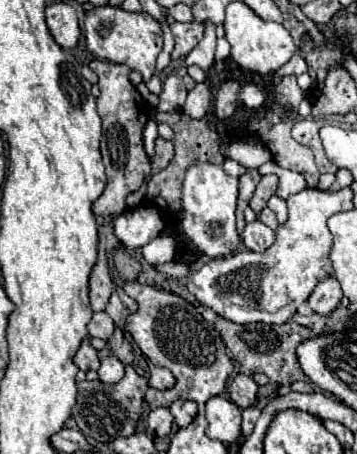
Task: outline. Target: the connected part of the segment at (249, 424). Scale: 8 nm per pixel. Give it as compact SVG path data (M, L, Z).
M249 406L243 410L243 434L245 436L249 436L253 432L253 426L257 422L259 414L261 414L261 410L257 406Z

